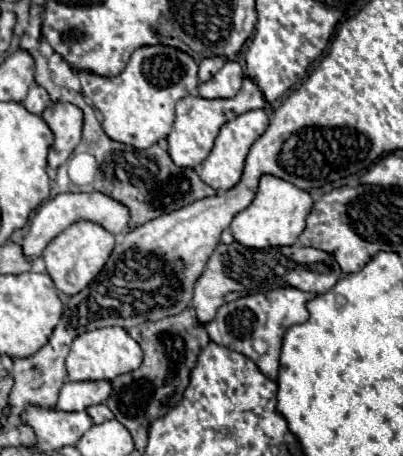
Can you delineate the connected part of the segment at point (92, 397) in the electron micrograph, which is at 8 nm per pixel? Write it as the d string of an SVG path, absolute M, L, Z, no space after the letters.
M99 380L99 382L65 382L59 400L55 404L57 410L63 412L81 412L87 410L93 404L105 402L111 392L111 382Z

